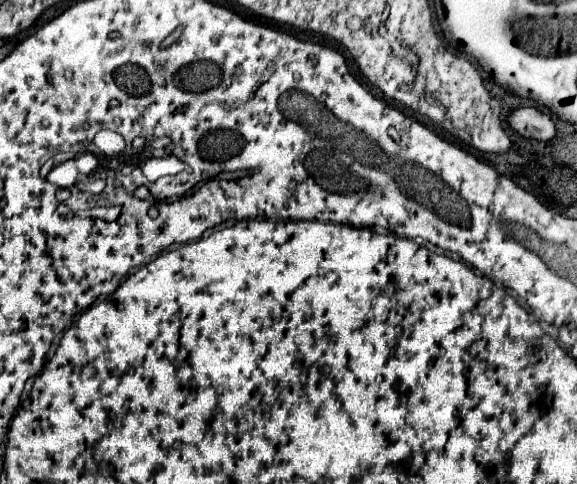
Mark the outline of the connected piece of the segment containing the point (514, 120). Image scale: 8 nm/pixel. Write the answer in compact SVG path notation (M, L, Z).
M516 108L514 112L508 114L508 124L520 136L542 140L542 142L552 140L556 134L556 128L550 116L542 114L536 108Z

